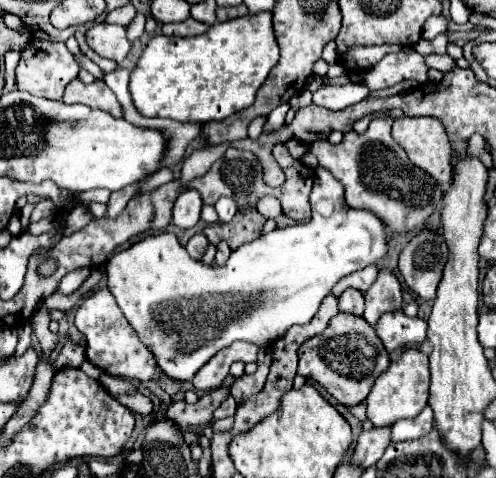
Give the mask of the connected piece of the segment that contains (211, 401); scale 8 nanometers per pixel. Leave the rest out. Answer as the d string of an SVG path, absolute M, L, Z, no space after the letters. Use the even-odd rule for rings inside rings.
M208 392L204 394L198 404L186 404L184 400L180 402L172 402L168 404L166 408L166 418L172 420L178 428L182 428L184 432L184 442L188 446L194 446L194 444L200 444L198 440L198 434L196 432L190 432L190 426L206 426L212 422L212 412L224 402L222 398L226 398L228 394L216 394L216 392ZM216 396L216 398L212 398Z

